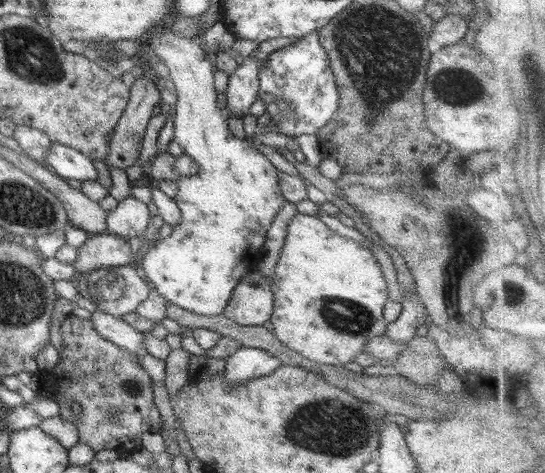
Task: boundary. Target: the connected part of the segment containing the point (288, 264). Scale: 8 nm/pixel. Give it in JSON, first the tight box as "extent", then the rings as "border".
{"extent":[270,213,388,365],"border":[[[297,213],[287,225],[279,262],[270,279],[274,294],[271,317],[272,333],[290,350],[315,363],[345,365],[363,353],[369,339],[384,335],[388,329],[383,307],[388,302],[388,289],[377,257],[361,242],[343,237],[331,230],[318,216]]]}

